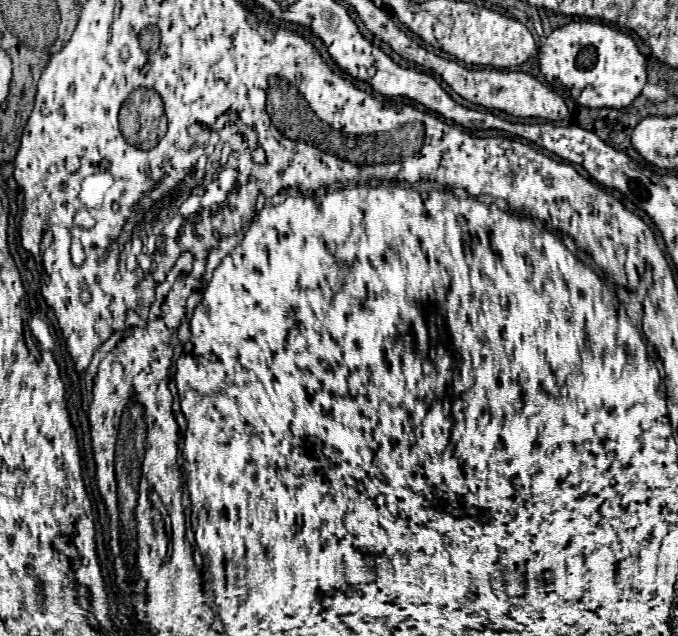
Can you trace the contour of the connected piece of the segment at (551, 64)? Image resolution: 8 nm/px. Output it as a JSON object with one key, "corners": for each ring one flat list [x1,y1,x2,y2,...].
{"corners":[[572,21,564,27,554,29,548,39,544,41,538,50,540,71,546,81,551,86,553,79,560,79,560,82,568,89,580,89,578,105,590,107,590,109,624,109,628,107,642,91,646,85,646,59,638,51,634,39,614,27,602,25,602,23,592,23,592,21]]}

